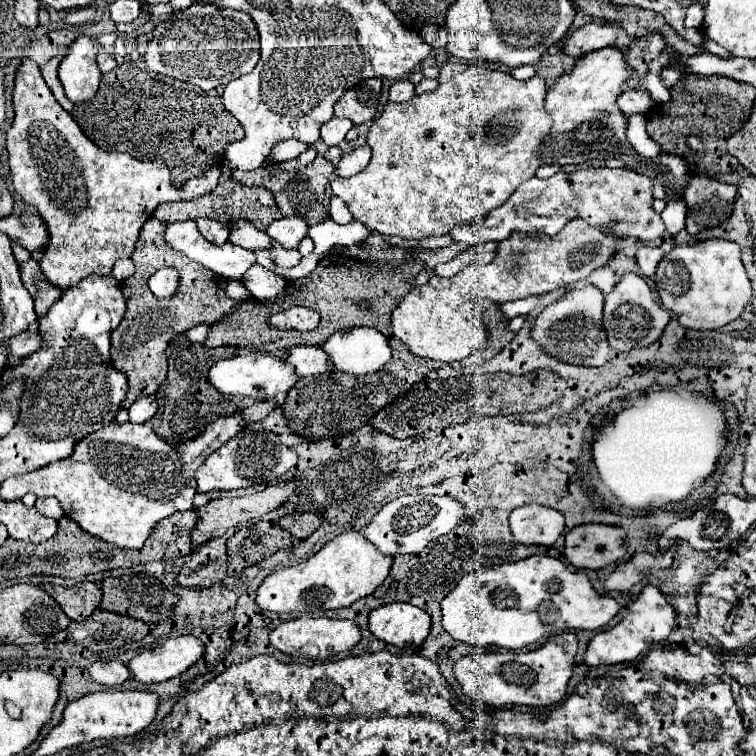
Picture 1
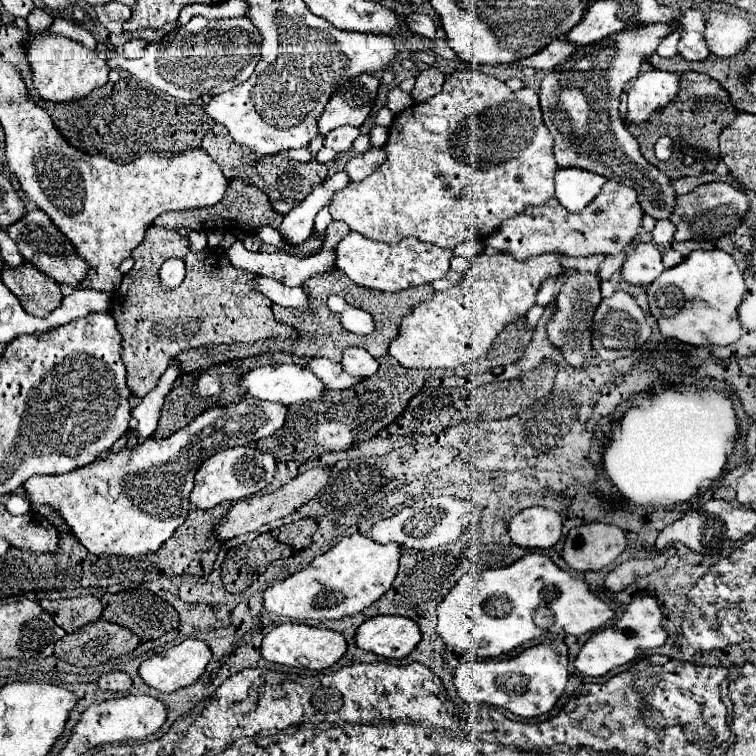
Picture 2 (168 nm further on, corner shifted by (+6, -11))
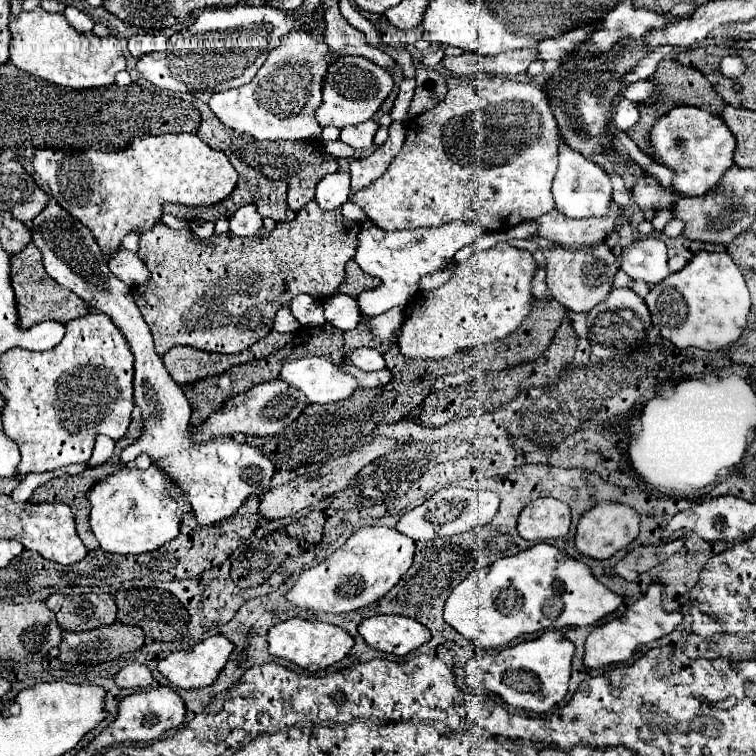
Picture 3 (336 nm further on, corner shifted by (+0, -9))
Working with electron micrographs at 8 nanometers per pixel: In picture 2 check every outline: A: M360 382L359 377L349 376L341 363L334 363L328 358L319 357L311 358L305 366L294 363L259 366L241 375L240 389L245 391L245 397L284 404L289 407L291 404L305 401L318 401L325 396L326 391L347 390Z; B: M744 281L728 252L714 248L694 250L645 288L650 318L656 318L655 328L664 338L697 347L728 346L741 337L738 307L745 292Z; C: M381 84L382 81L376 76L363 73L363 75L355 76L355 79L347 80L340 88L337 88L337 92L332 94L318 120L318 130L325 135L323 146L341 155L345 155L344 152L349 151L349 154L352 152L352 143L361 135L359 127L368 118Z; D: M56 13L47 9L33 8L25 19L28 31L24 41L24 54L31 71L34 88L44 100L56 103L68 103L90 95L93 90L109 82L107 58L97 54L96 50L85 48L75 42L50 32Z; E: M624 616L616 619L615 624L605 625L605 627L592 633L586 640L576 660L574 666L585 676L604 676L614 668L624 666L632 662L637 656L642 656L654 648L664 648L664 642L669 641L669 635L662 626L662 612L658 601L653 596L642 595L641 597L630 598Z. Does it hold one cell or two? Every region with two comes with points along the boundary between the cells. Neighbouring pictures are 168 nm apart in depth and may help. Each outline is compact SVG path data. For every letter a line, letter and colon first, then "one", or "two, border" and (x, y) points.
A: two, border (307, 365), (318, 378), (327, 390)
B: one
C: two, border (358, 127), (348, 124), (340, 125), (324, 134)
D: one
E: one

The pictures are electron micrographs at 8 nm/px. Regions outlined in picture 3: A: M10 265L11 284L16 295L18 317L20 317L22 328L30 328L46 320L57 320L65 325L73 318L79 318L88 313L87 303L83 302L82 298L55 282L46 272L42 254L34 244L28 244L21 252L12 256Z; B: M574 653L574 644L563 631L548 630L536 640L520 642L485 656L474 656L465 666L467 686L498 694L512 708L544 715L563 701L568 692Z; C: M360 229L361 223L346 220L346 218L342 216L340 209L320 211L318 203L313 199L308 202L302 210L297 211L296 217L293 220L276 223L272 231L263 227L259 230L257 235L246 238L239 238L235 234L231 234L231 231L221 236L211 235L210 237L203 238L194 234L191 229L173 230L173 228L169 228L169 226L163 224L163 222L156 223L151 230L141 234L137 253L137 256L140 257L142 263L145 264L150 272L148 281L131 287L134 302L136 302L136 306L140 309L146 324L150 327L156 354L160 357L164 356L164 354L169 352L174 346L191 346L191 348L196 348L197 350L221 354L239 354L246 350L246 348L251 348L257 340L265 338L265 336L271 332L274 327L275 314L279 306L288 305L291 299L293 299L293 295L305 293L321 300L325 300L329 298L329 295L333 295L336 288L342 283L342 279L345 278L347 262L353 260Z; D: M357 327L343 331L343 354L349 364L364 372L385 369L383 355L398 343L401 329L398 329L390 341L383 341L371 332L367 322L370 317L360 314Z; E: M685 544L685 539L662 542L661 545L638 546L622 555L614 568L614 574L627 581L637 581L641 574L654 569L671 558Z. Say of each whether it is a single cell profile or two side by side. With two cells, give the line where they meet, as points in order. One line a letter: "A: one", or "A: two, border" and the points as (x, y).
A: one
B: one
C: one
D: two, border (383, 354), (374, 347), (363, 346), (355, 348), (348, 359)
E: one

